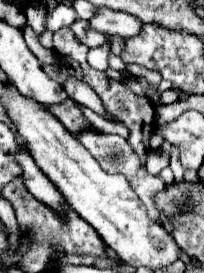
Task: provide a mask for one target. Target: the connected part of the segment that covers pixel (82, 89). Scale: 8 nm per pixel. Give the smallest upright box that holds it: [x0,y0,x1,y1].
[64,76,118,122]

